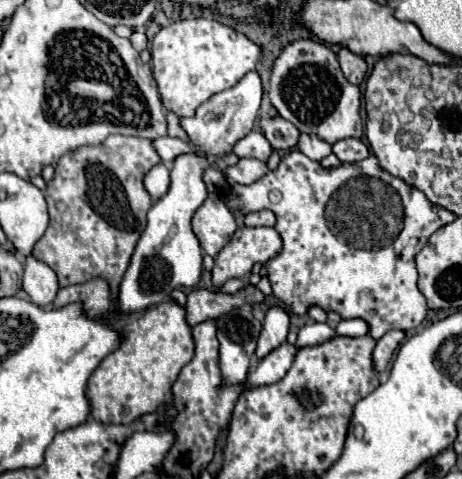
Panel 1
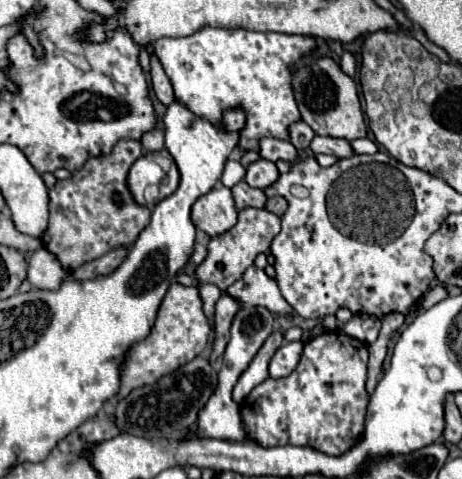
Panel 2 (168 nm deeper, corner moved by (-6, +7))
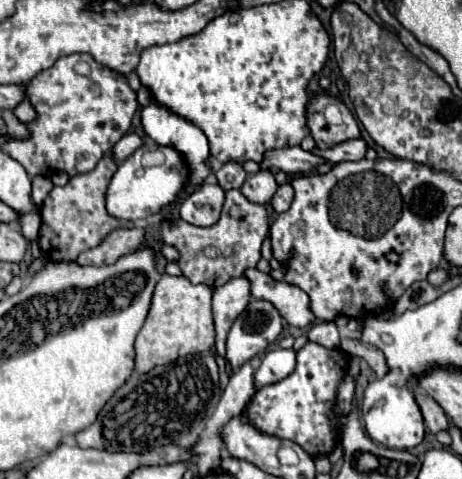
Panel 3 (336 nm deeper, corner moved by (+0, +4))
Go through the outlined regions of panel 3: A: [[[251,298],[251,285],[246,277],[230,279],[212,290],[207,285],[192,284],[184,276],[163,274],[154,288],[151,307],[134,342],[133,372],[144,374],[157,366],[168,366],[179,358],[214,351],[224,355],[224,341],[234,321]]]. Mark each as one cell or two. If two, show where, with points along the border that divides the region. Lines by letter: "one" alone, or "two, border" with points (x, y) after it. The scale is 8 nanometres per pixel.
A: two, border (213, 290), (210, 309), (214, 327), (214, 350)

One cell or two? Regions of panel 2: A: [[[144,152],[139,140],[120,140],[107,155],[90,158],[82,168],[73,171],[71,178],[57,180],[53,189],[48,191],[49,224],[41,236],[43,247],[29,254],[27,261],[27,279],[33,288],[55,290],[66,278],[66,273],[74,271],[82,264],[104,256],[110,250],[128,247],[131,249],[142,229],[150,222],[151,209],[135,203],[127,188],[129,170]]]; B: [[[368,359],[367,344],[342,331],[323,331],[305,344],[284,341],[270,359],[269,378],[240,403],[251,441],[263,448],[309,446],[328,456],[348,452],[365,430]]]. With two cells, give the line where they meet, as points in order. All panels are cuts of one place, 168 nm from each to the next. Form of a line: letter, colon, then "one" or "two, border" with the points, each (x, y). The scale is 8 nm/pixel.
A: two, border (42, 247), (56, 258), (66, 272)
B: two, border (303, 343), (297, 366), (287, 375), (269, 377)

